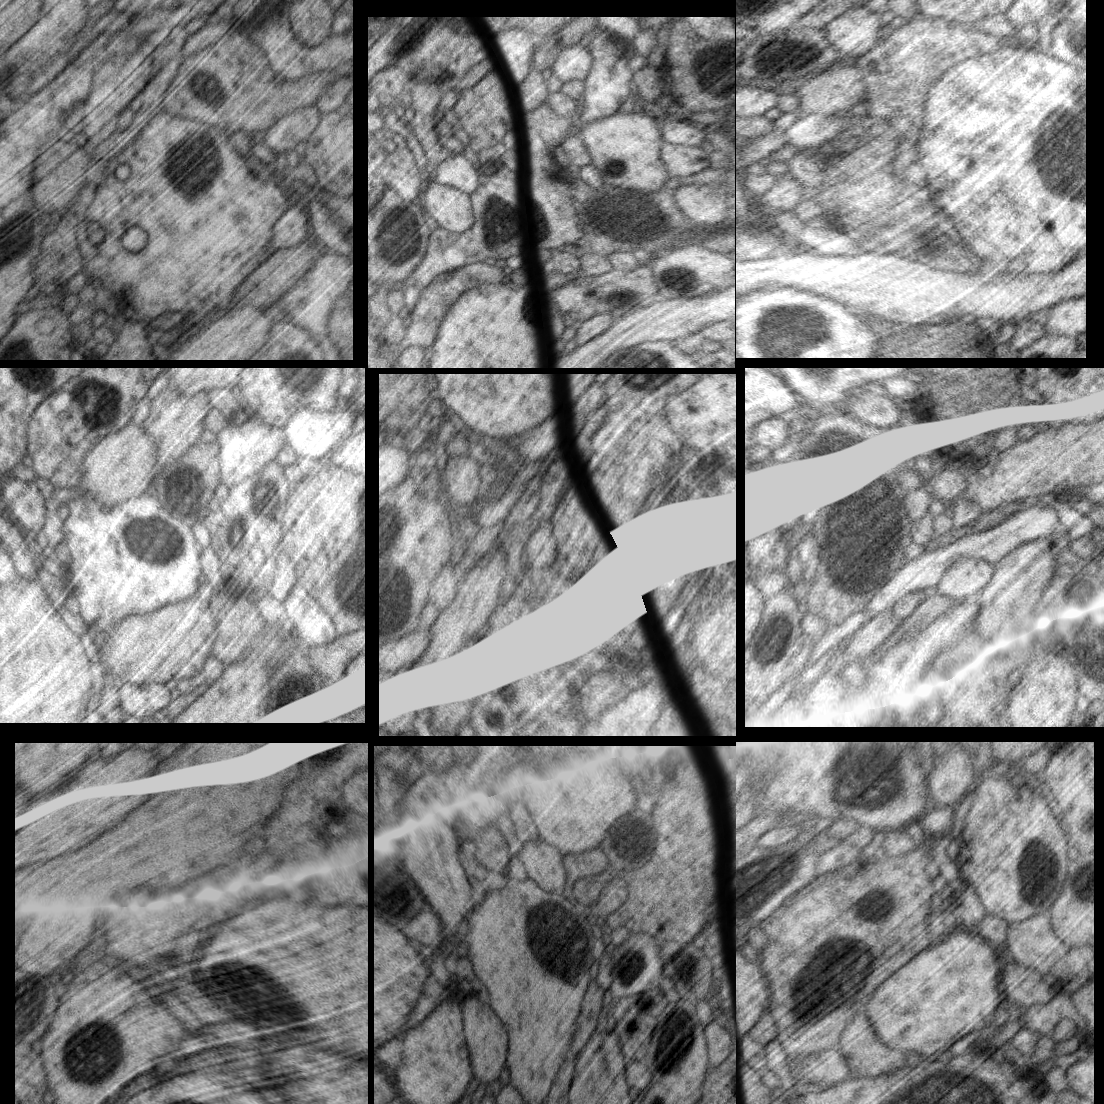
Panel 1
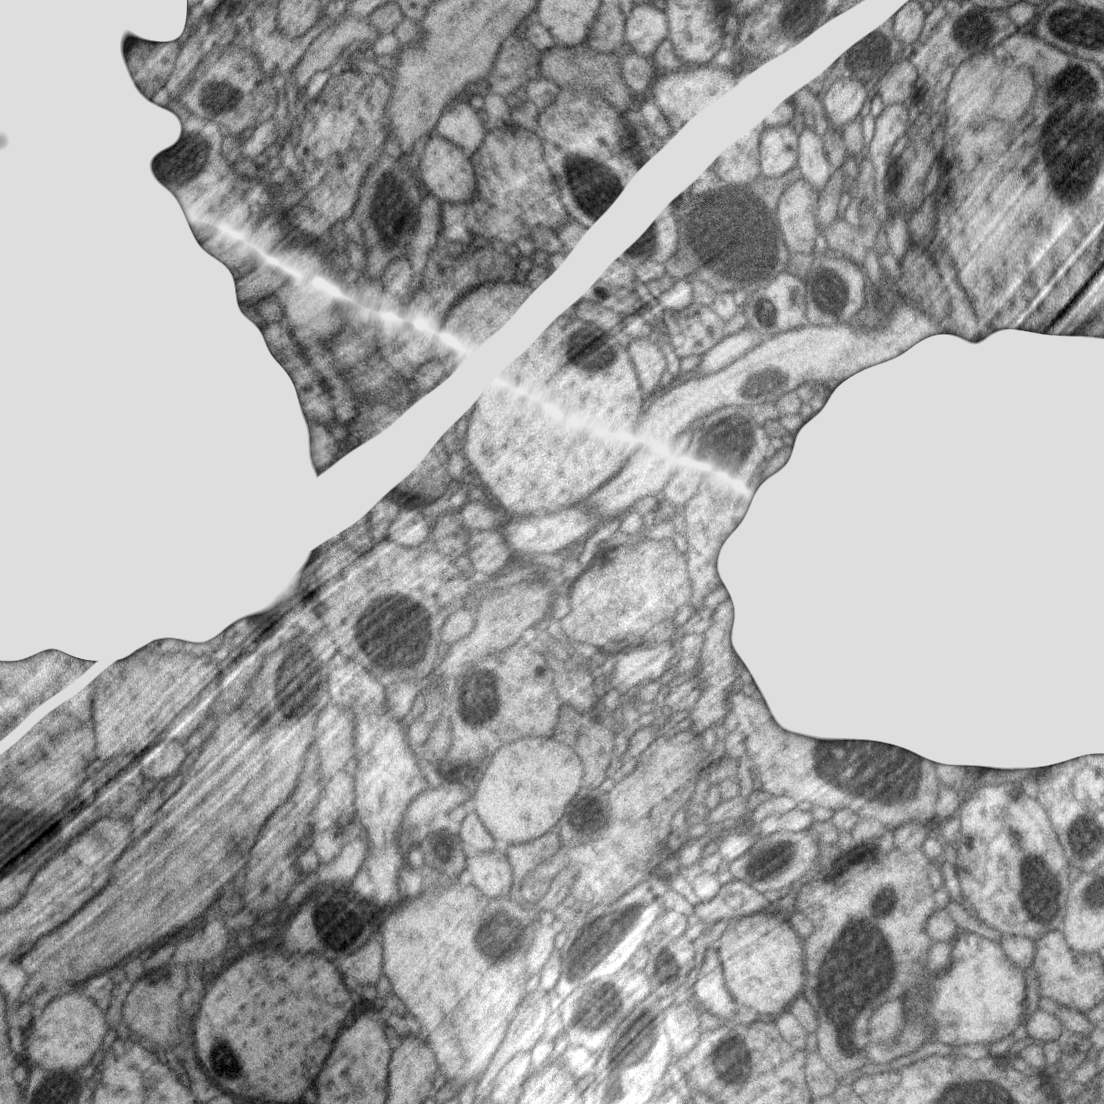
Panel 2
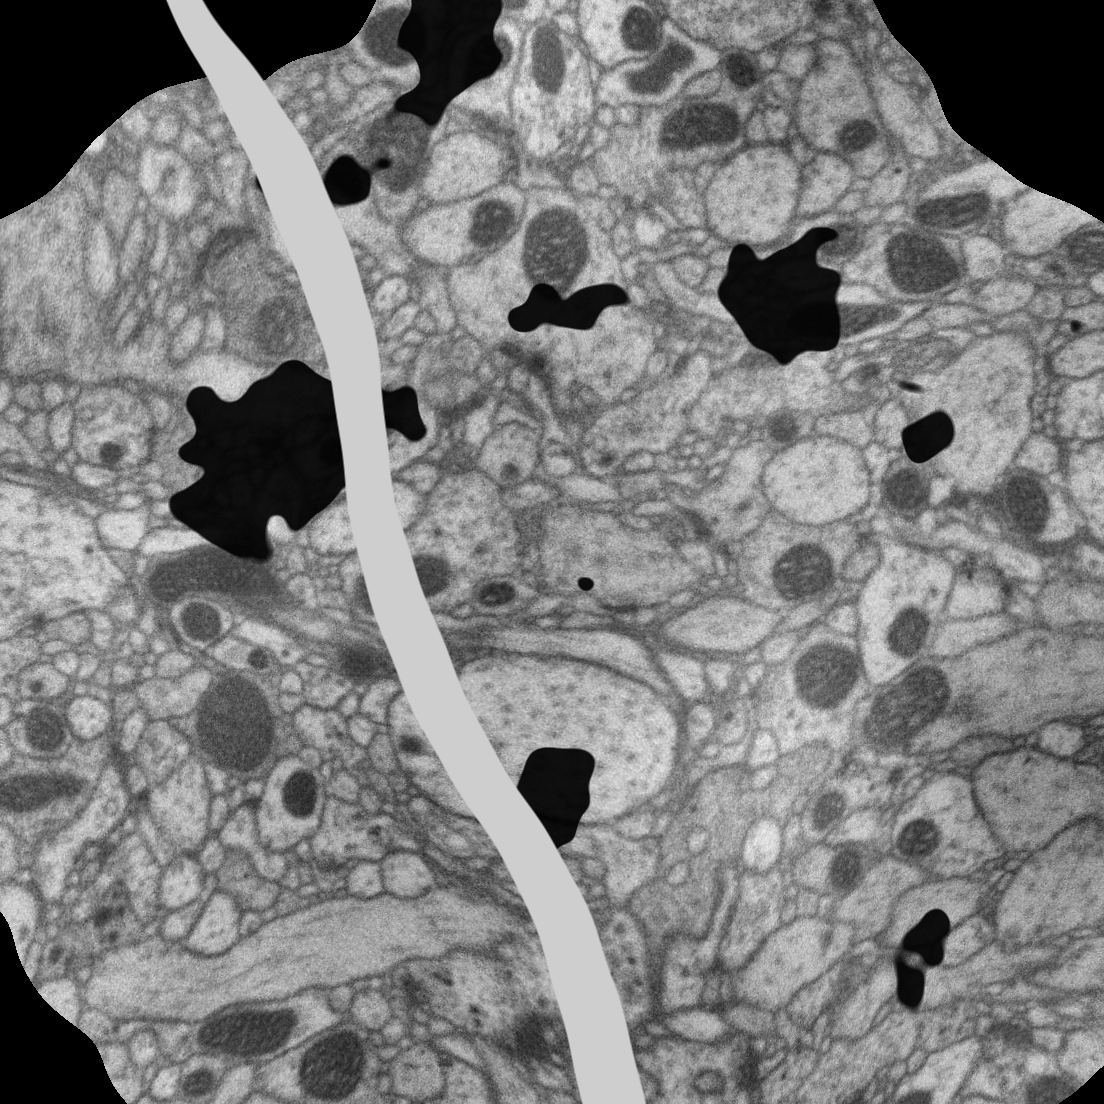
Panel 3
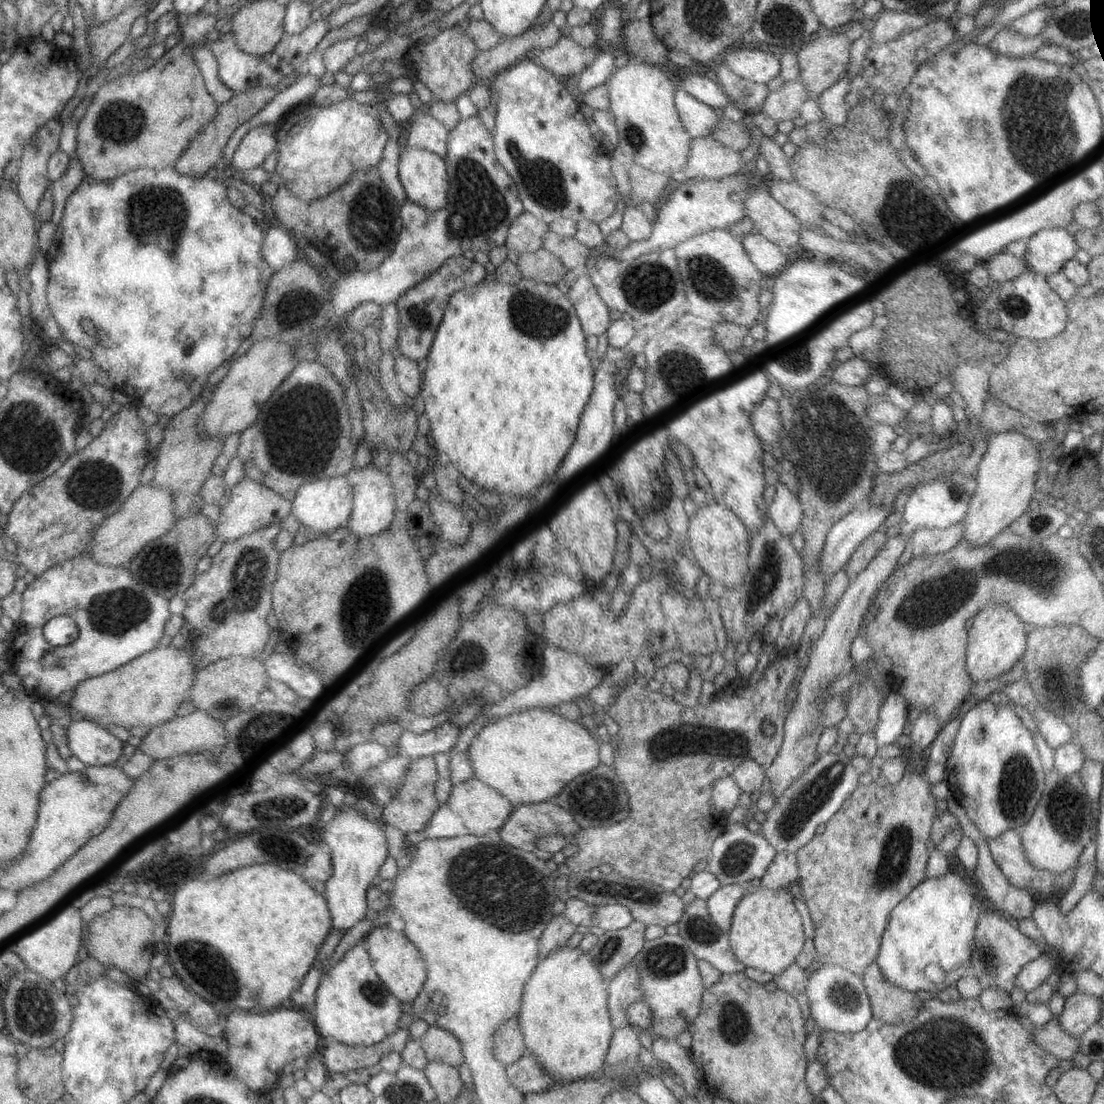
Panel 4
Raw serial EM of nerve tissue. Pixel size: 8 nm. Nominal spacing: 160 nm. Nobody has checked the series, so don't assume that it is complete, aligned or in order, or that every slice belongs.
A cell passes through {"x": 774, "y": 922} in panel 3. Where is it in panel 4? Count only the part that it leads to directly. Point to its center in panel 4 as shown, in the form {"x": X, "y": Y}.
{"x": 302, "y": 433}

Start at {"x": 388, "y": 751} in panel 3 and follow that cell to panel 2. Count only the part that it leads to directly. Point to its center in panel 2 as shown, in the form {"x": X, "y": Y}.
{"x": 592, "y": 313}

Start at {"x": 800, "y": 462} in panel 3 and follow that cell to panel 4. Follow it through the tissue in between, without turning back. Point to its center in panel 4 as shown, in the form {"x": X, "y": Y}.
{"x": 524, "y": 759}

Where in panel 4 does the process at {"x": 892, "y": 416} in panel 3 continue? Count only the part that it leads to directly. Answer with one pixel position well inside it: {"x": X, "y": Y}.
{"x": 483, "y": 809}

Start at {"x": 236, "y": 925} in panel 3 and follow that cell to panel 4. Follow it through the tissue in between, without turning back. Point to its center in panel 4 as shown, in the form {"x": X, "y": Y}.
{"x": 511, "y": 0}

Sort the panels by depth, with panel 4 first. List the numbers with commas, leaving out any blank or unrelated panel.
4, 1, 2, 3

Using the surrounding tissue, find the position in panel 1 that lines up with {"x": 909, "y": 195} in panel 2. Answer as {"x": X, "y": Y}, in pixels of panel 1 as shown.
{"x": 857, "y": 181}

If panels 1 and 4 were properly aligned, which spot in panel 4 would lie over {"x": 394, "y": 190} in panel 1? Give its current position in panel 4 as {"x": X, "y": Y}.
{"x": 354, "y": 173}

